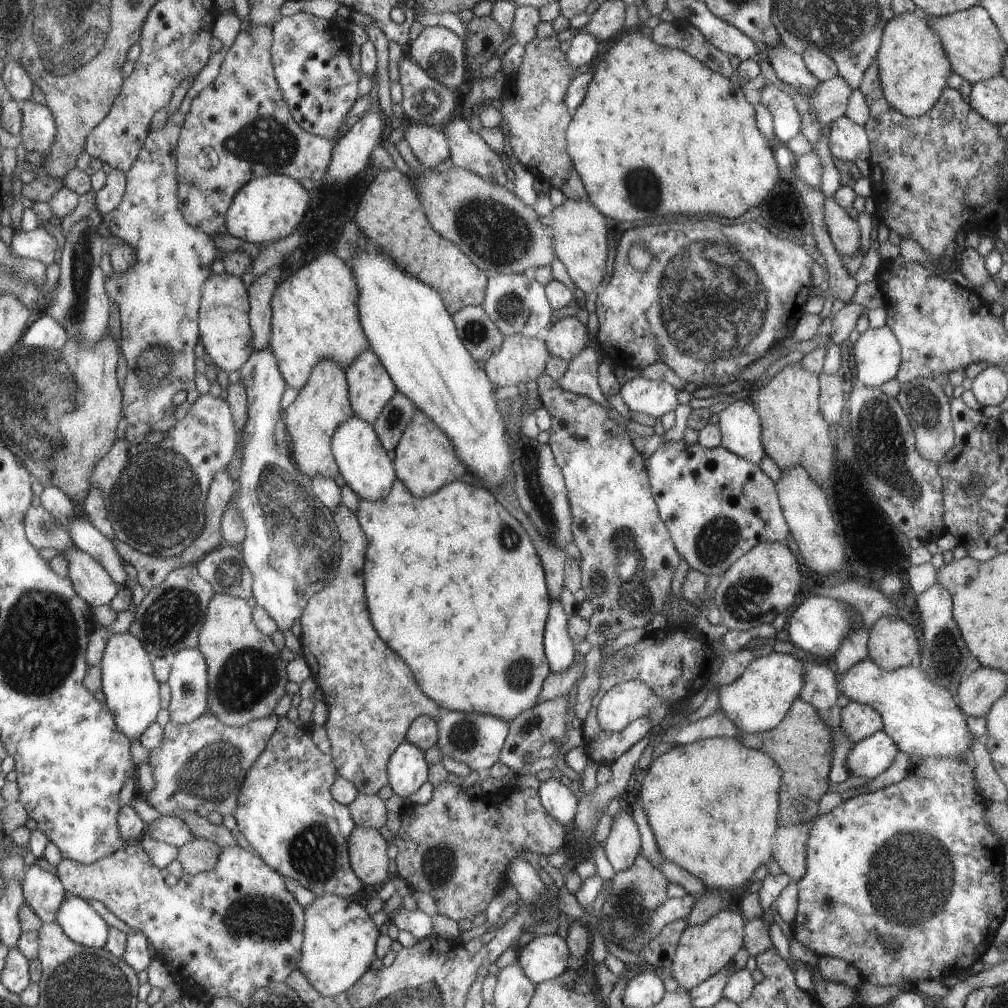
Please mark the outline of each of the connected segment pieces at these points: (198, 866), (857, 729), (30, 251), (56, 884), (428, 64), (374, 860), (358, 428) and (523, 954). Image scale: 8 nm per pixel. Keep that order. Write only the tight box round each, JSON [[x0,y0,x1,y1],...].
[[177,837,224,875],[840,701,882,743],[11,223,59,265],[24,863,69,923],[408,27,465,90],[350,825,387,886],[332,414,397,501],[515,933,569,985]]

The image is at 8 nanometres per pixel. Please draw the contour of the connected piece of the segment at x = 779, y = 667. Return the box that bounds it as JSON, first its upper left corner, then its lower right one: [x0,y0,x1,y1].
[718,651,803,733]

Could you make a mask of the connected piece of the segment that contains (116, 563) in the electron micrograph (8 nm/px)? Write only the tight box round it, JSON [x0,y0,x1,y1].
[71,516,129,590]

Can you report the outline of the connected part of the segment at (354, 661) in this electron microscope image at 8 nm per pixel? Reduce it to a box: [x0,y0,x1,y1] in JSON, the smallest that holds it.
[300,504,445,795]

